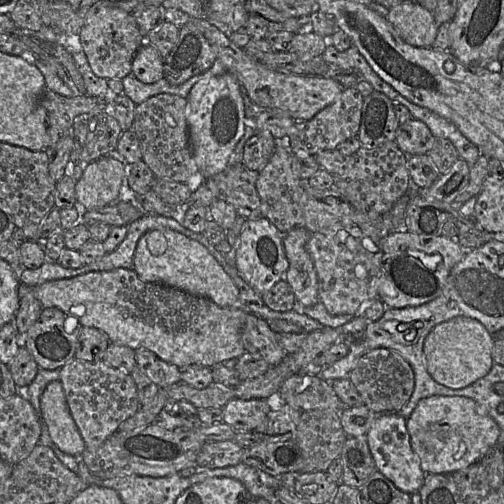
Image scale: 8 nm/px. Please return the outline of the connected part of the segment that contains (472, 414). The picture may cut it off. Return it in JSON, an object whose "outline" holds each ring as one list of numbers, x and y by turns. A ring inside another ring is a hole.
{"outline":[[431,396,421,399,410,417,407,429,411,447,418,455,421,468,426,474,444,474,464,470,479,462,497,444,500,429,485,409,474,400,462,396]]}

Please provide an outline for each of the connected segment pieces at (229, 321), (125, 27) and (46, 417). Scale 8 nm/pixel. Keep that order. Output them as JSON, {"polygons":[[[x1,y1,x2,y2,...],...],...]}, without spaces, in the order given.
{"polygons":[[[133,269,87,272,72,278,44,282,33,286,32,291,43,308,58,308,65,315,76,318,82,327,93,327,105,333,110,343,121,344,133,350,145,348,180,370,196,366,210,368,217,363,238,359,246,352,241,332,248,312,242,307,219,307,207,298,193,296,166,285,144,282]],[[116,7,97,8,88,15,79,32,80,42,95,75,122,80,132,72,132,62,144,38,132,13]],[[62,383,47,384,40,397,39,415,53,443,64,453,80,457,85,442,70,413]]]}

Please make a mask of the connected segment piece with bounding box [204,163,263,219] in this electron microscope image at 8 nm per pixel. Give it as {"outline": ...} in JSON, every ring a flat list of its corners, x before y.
{"outline":[[229,163,225,170,211,178,205,179,204,182,211,180,218,188,218,199,231,204,238,216,245,219,256,219,263,217,261,214,261,201,256,189,258,177,258,171,249,170,242,163]]}

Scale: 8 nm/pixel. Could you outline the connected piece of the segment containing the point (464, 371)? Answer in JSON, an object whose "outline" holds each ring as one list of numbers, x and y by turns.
{"outline":[[457,316,436,325,424,342,426,368,431,377,451,389,465,388,486,376,494,364,494,336,479,321]]}

